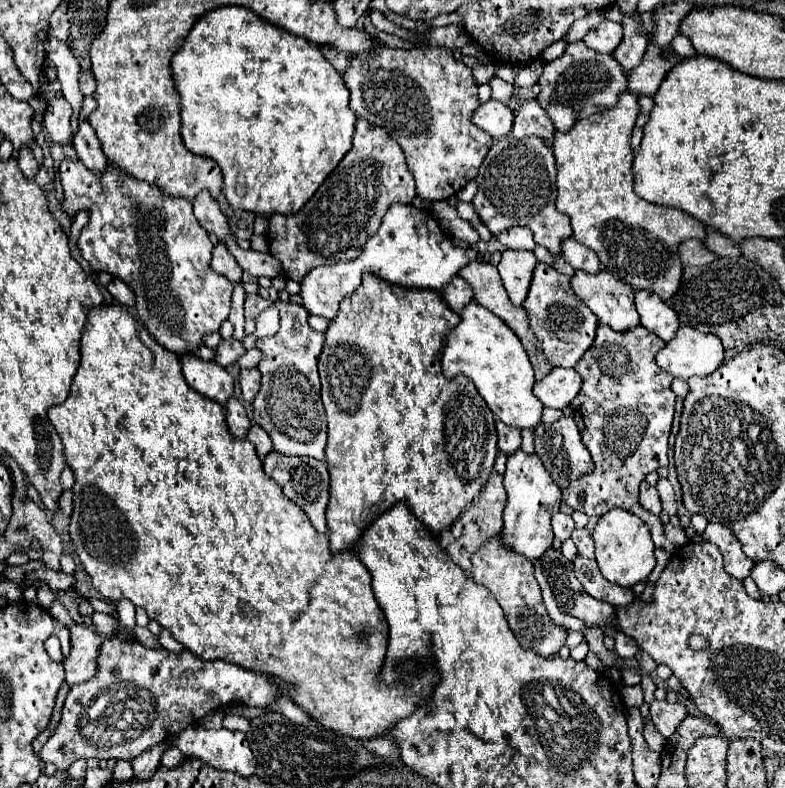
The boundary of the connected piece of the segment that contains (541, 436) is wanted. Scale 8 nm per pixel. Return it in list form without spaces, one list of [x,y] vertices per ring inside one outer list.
[[[560,418],[554,424],[540,424],[536,428],[536,454],[542,458],[546,470],[554,478],[558,486],[564,486],[566,482],[572,482],[574,478],[580,478],[584,474],[590,474],[594,470],[590,452],[580,440],[580,432],[576,428],[576,422],[572,418]]]

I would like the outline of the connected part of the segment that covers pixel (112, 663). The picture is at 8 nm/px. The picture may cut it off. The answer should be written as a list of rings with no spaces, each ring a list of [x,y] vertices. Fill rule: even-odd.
[[[110,640],[104,642],[100,658],[98,658],[98,674],[78,686],[72,686],[64,708],[62,720],[56,732],[48,738],[48,742],[38,752],[40,760],[46,764],[56,764],[58,770],[68,770],[68,766],[78,758],[96,758],[96,760],[126,760],[130,762],[144,750],[160,744],[168,736],[176,736],[194,720],[200,720],[204,714],[226,706],[230,702],[244,702],[246,706],[266,706],[282,696],[278,684],[270,682],[268,676],[242,670],[236,664],[224,660],[202,660],[194,656],[190,650],[182,654],[168,652],[166,648],[146,648],[136,640]]]

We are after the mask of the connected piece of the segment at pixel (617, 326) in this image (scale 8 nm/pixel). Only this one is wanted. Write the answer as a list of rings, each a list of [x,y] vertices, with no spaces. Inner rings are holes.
[[[578,270],[572,276],[572,290],[574,294],[598,316],[598,320],[606,326],[610,326],[614,332],[628,332],[636,326],[640,326],[640,316],[634,308],[634,290],[626,282],[614,278],[610,272],[598,272],[588,274]]]

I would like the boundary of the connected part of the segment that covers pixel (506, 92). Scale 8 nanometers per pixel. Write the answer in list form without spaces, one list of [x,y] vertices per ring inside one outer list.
[[[492,78],[492,82],[490,82],[490,86],[492,86],[492,98],[494,100],[500,100],[500,102],[504,102],[504,104],[508,104],[508,100],[510,100],[510,96],[512,96],[512,90],[514,90],[514,86],[512,84],[508,84],[508,82],[504,82],[502,78]]]

